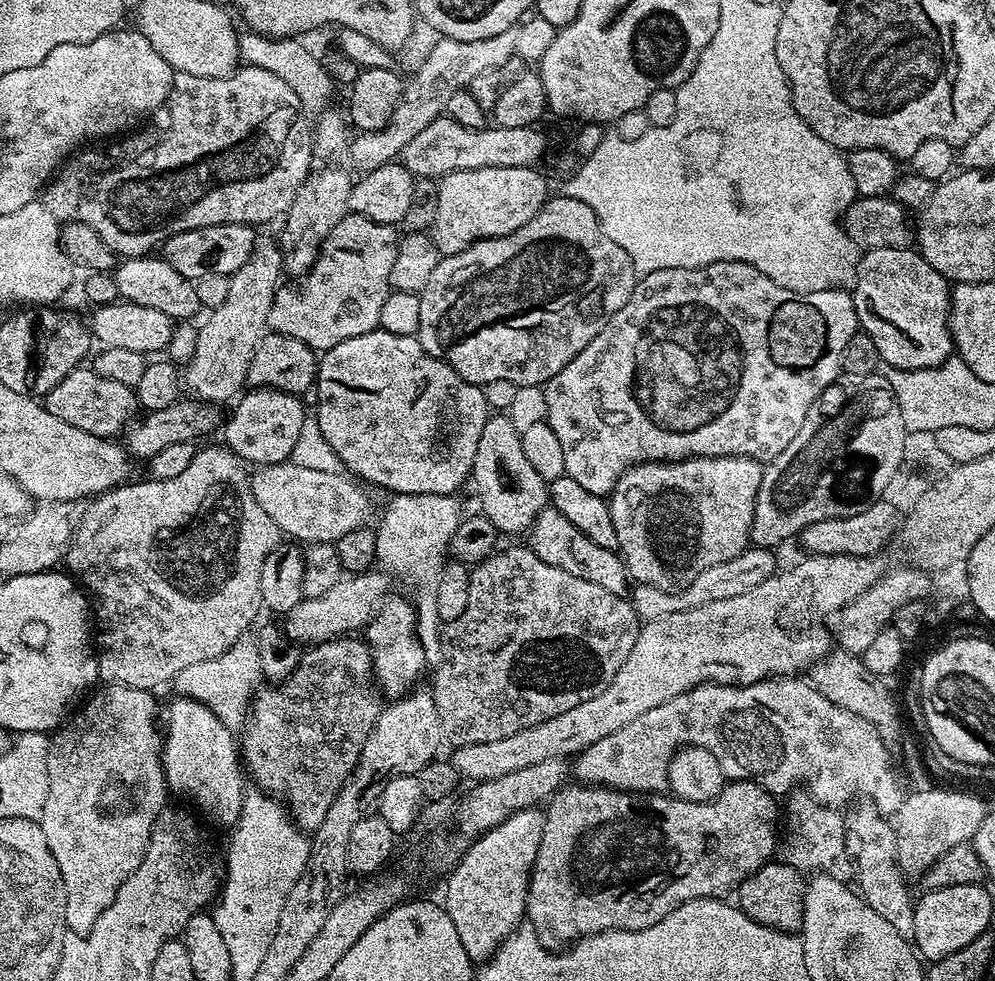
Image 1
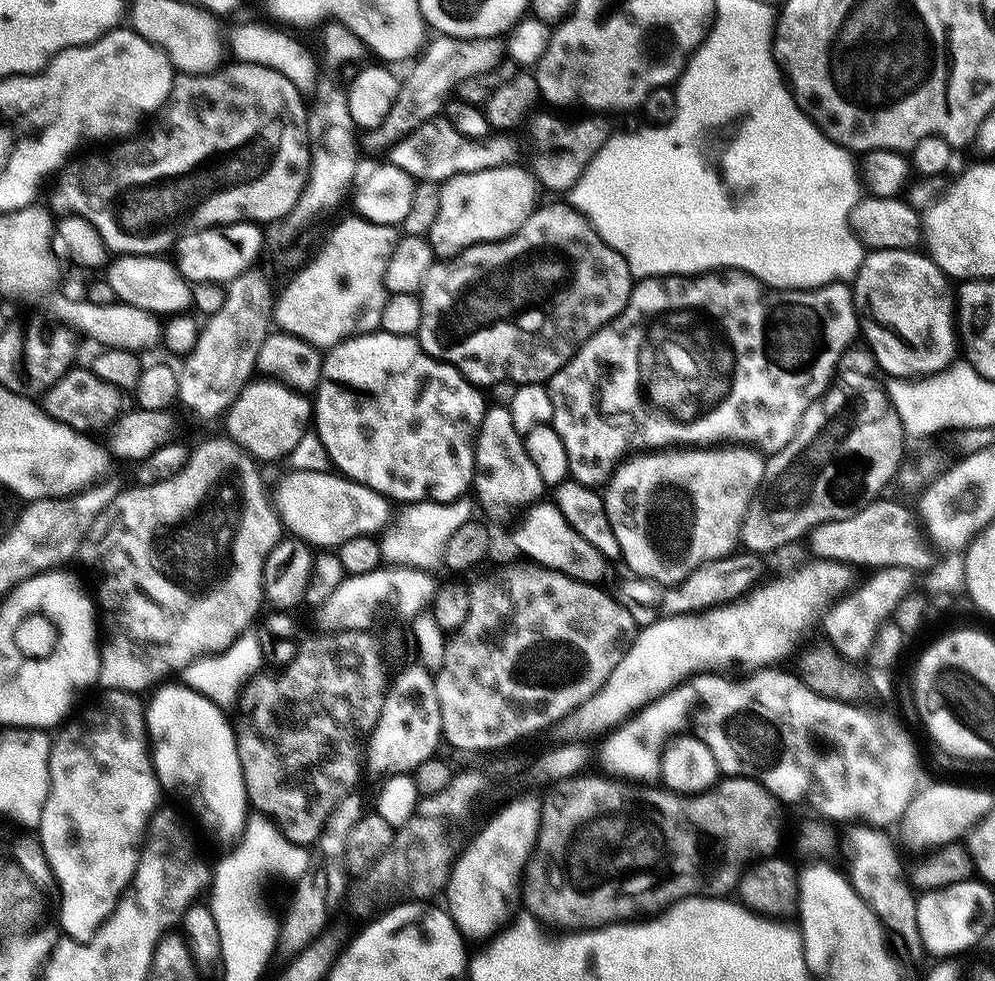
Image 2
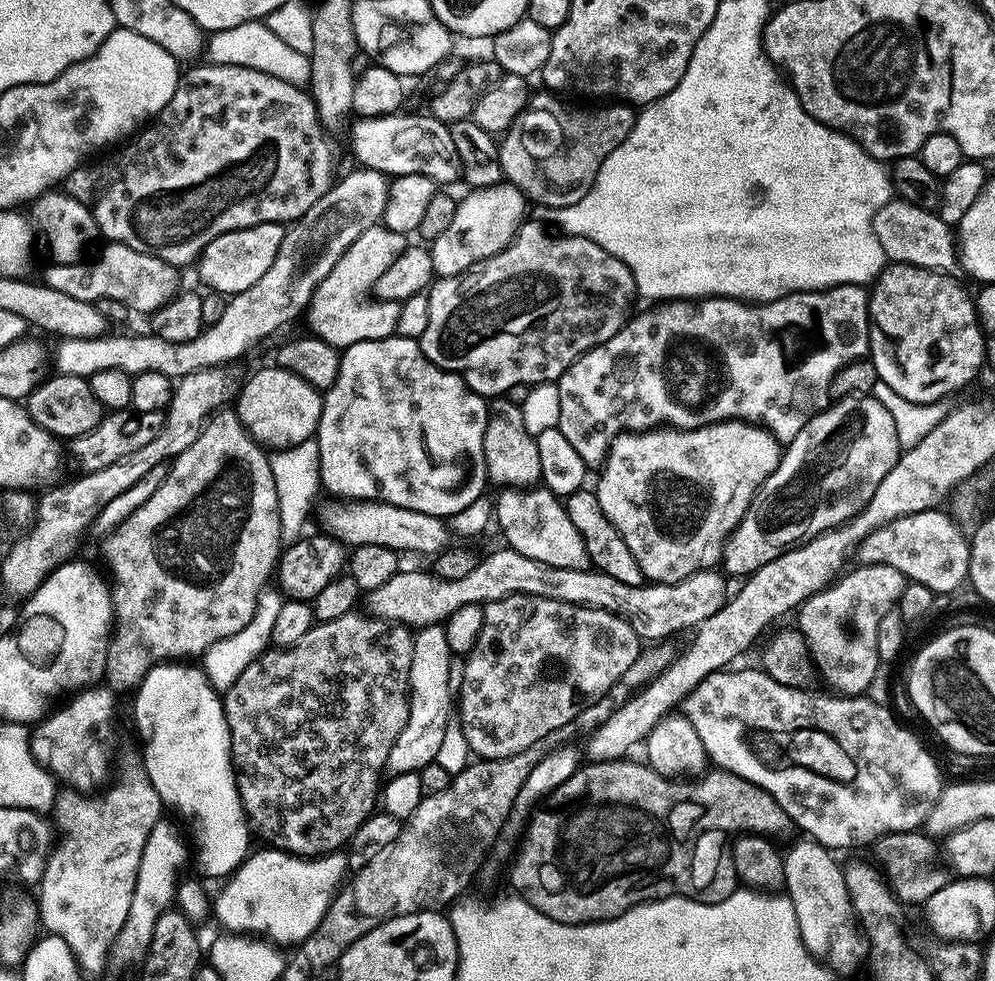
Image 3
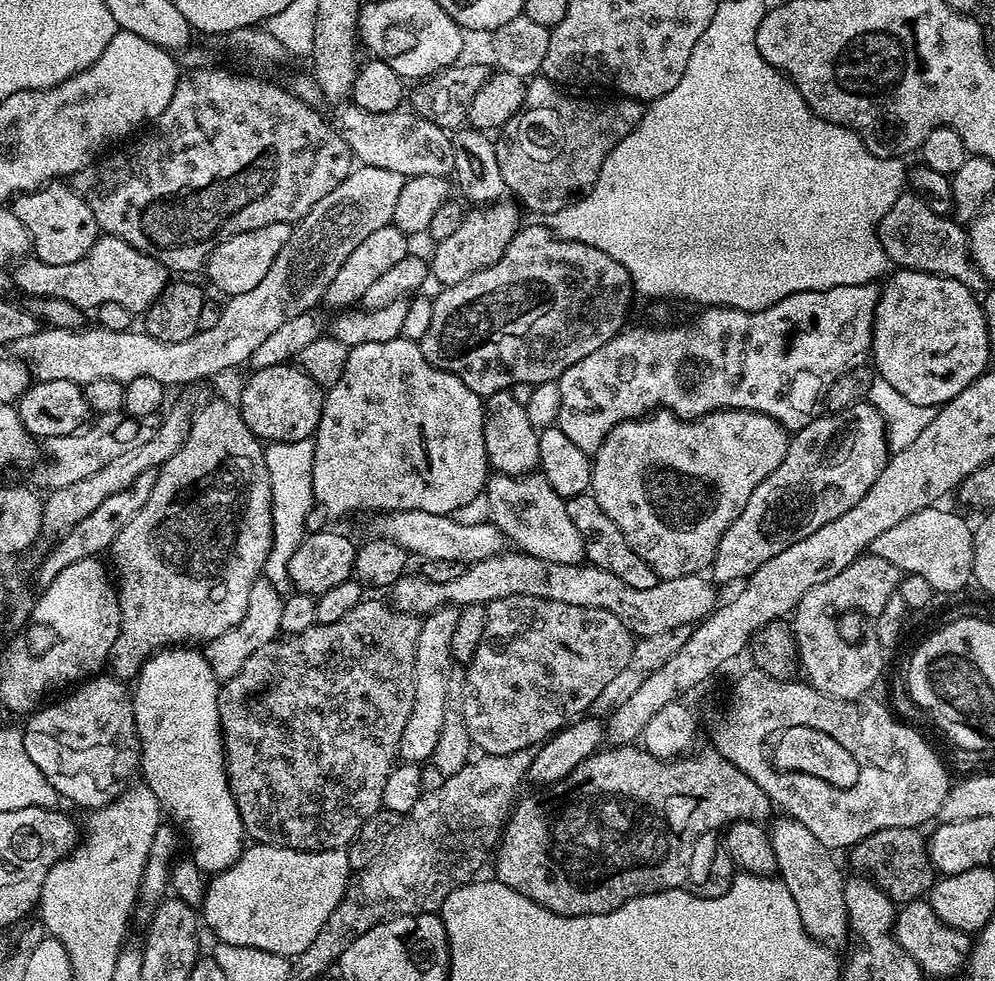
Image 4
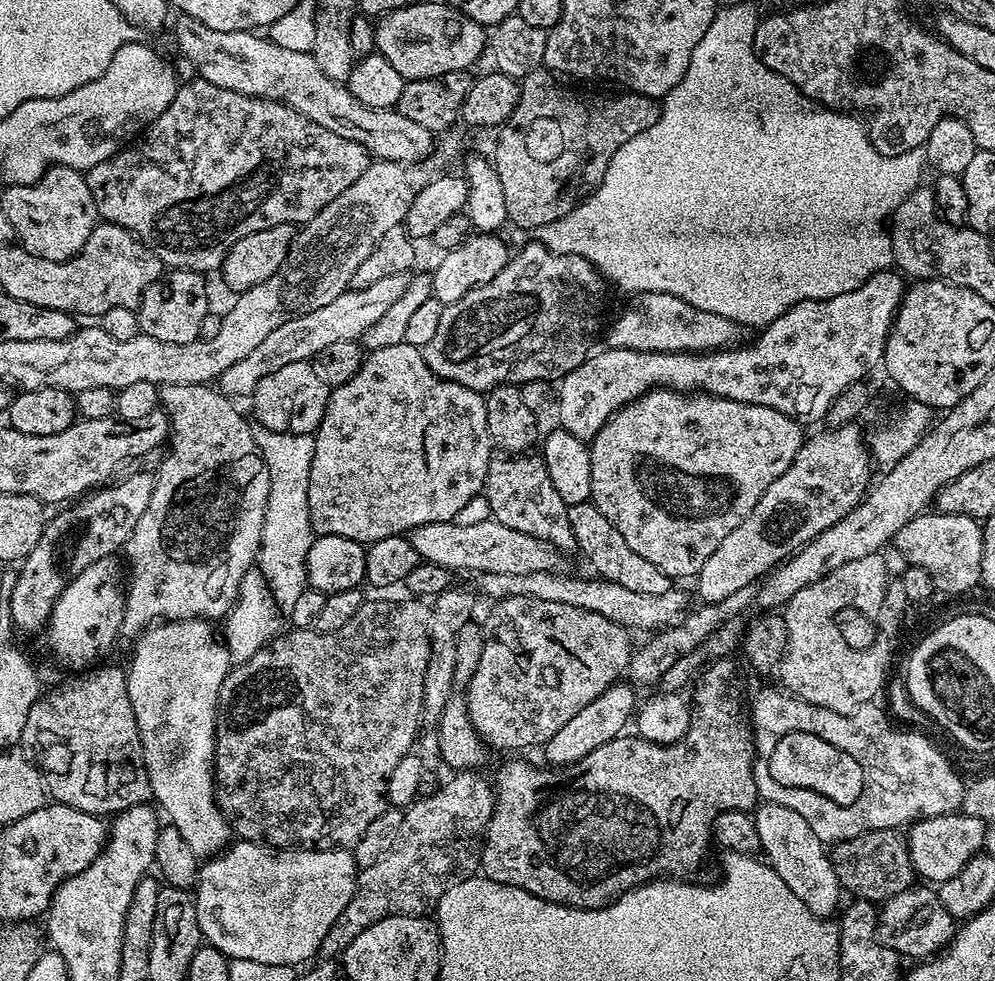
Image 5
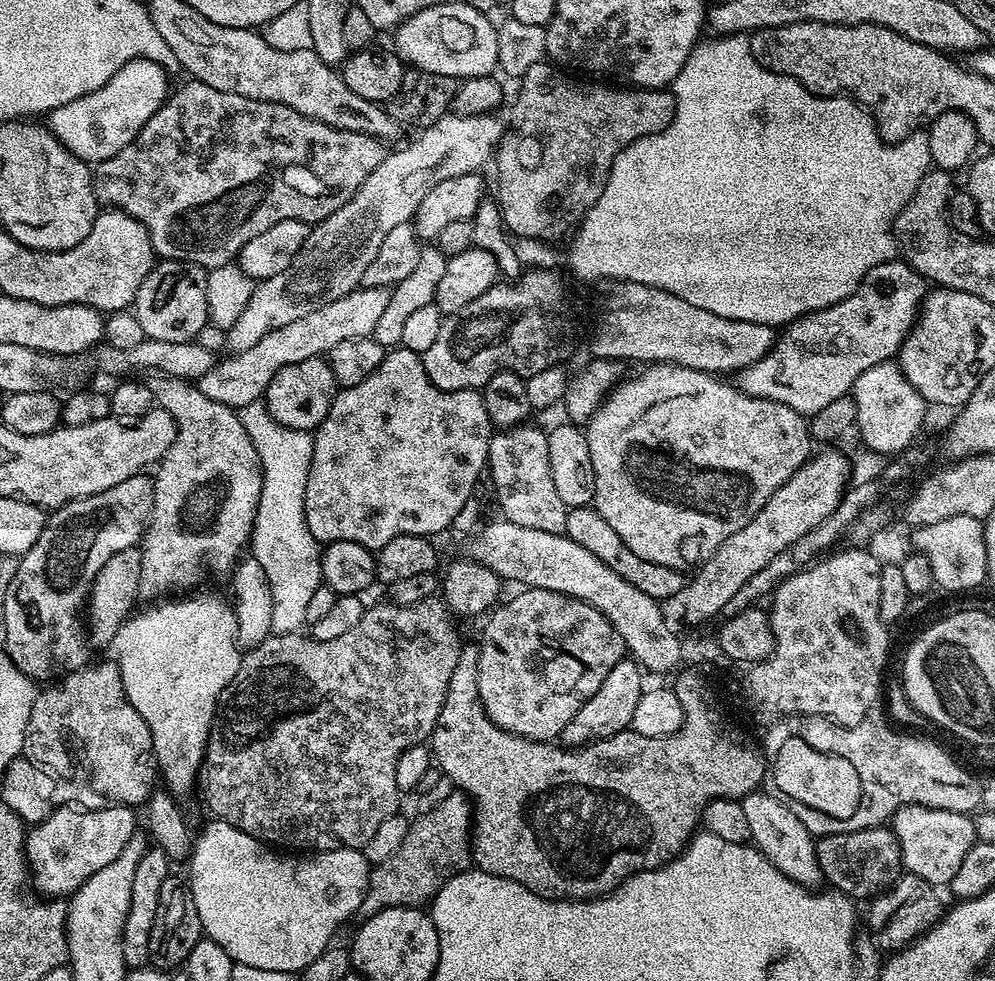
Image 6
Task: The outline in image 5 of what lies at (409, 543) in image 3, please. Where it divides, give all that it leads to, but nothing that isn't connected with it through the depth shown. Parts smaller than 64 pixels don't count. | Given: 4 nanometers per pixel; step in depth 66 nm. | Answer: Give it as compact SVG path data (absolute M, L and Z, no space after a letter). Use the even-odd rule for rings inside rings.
M491 518L486 522L474 522L472 526L462 526L457 522L430 522L413 528L410 539L421 561L450 568L457 573L534 574L554 572L561 567L561 553L551 544L530 534L522 534L522 530L510 530L510 526L502 526L502 522Z

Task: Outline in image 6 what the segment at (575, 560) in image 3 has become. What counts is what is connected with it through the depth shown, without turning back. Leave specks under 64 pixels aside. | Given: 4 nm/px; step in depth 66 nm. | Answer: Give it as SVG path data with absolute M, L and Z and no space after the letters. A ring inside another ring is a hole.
M532 422L493 431L488 441L487 475L492 475L491 491L496 491L500 503L499 515L514 522L514 526L527 526L529 530L546 530L546 534L559 536L566 530L568 507L554 487L550 474L550 446L548 432L535 428Z

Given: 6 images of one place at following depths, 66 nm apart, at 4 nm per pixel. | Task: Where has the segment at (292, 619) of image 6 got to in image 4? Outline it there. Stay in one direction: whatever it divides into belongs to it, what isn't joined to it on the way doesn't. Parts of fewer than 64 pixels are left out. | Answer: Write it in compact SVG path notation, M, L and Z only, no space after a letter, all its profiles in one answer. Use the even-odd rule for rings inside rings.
M315 439L268 444L264 450L266 470L270 470L270 490L272 491L272 549L264 563L263 579L268 580L284 594L292 588L288 576L290 558L294 558L296 544L292 540L292 516L304 516L314 508L312 498L312 471L314 470Z

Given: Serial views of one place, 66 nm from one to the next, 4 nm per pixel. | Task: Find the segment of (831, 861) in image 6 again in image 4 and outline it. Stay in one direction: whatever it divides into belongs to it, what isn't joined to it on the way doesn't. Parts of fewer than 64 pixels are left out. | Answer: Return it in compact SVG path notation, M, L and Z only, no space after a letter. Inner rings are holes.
M894 826L886 830L878 830L872 836L862 838L850 850L852 864L857 873L876 881L879 888L897 905L903 906L912 900L927 897L932 885L938 879L938 873L928 857L928 845L925 837L919 836L916 828Z

